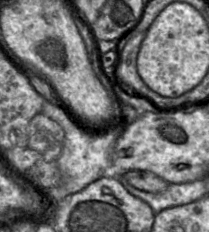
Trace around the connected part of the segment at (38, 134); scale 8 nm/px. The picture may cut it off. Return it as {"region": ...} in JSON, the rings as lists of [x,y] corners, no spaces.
{"region":[[[42,113],[34,116],[29,123],[27,147],[40,153],[47,161],[57,161],[63,150],[64,139],[62,127]]]}

